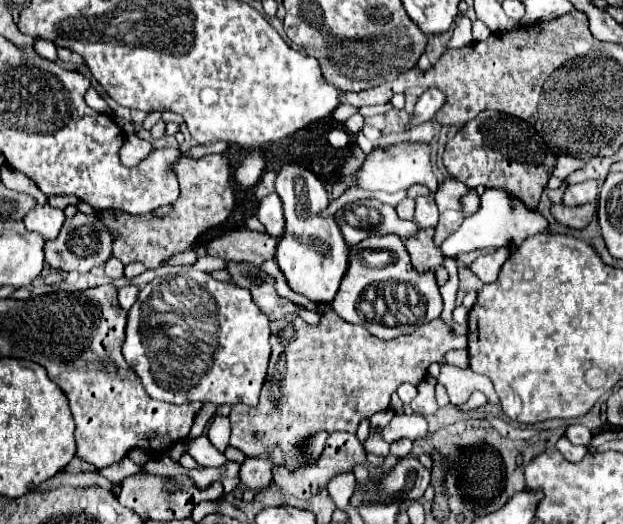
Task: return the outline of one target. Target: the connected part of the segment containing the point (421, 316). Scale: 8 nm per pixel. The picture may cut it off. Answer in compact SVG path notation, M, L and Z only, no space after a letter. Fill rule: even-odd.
M394 234L372 236L364 242L360 242L352 250L354 252L352 252L350 268L348 268L346 276L342 278L340 290L332 302L332 308L340 318L344 318L346 322L360 324L360 326L368 328L370 334L374 334L380 340L392 340L400 334L410 334L418 328L418 324L426 324L426 322L440 316L442 298L438 292L438 284L434 280L434 274L432 272L418 274L416 270L412 270L408 252L406 252L404 244L400 242L400 238L396 238ZM358 248L360 250L388 250L388 252L394 252L396 258L390 266L378 268L380 272L368 270L368 266L358 264L358 256L356 256ZM398 280L400 280L400 286L398 286Z

